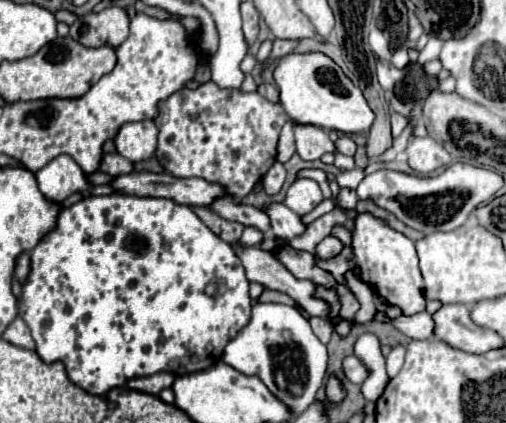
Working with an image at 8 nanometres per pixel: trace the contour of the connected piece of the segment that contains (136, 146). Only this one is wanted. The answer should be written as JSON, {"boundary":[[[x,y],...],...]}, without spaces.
{"boundary":[[[154,120],[126,122],[120,126],[118,134],[114,136],[116,152],[128,158],[130,162],[146,160],[156,150],[156,136],[158,136],[158,128]]]}

